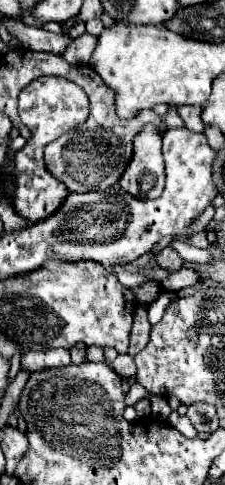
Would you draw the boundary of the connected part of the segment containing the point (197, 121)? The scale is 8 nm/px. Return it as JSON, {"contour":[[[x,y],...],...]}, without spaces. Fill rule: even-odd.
{"contour":[[[179,106],[177,108],[177,112],[183,118],[187,130],[191,130],[191,132],[203,132],[205,124],[201,120],[201,110],[203,110],[201,106]]]}

